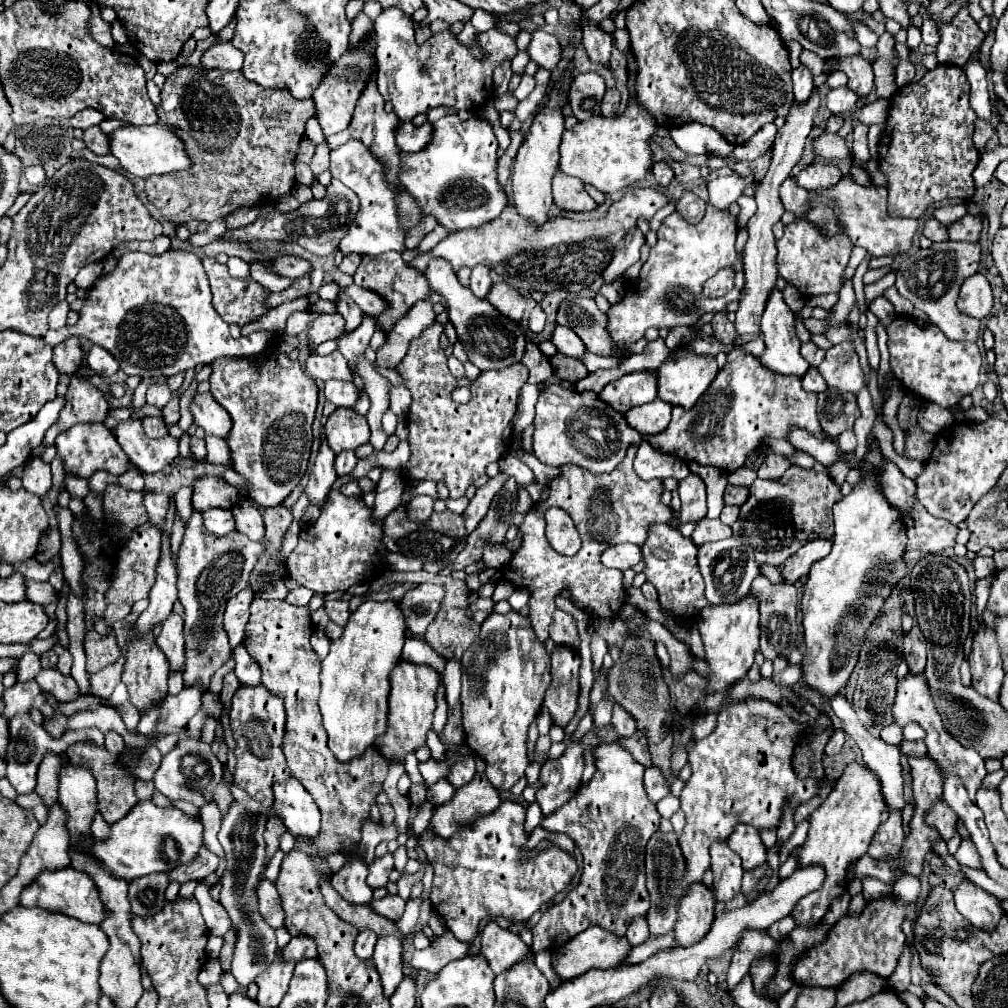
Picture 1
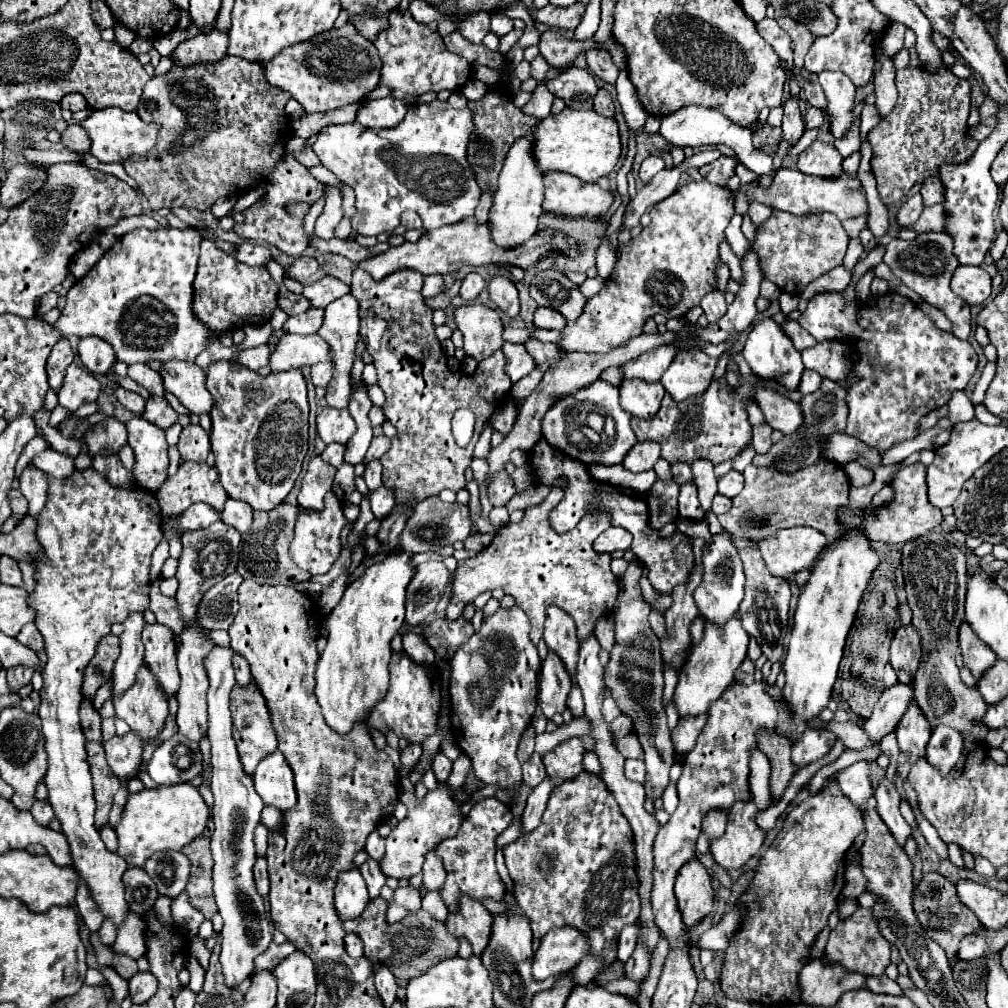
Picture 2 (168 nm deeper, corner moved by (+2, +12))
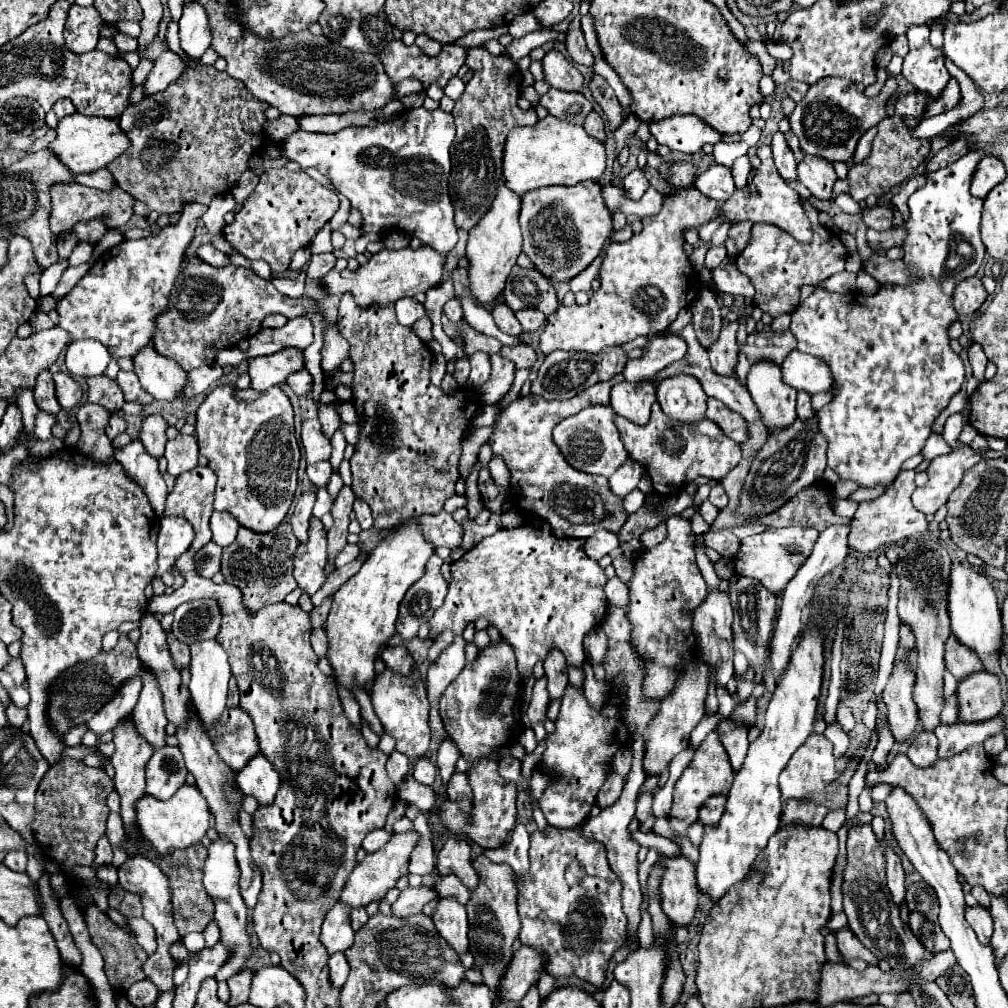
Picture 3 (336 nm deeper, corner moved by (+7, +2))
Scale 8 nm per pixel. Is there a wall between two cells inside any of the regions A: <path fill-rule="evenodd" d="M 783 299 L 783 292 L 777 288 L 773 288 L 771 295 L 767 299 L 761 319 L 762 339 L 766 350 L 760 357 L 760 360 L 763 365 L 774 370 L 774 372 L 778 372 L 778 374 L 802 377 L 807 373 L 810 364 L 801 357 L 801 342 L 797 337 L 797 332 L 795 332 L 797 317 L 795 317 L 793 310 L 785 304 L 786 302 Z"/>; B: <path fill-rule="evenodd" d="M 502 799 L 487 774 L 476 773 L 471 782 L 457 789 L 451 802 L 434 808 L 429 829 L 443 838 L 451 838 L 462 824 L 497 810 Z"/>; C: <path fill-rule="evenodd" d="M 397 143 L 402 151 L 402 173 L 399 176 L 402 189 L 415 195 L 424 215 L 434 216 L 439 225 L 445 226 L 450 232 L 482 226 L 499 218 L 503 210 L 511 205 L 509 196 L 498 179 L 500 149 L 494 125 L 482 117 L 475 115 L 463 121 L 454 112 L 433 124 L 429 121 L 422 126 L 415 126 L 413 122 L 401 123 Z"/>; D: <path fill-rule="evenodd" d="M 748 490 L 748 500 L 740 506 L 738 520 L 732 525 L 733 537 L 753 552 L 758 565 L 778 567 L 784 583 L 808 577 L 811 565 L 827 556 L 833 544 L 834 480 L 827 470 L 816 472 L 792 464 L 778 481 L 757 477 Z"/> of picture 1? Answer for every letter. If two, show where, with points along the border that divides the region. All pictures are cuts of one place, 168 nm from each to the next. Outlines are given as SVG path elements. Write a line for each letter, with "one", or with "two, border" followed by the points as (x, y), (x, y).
A: one
B: one
C: two, border (433, 124), (434, 134), (428, 145), (418, 152), (402, 153)
D: two, border (831, 539), (818, 537), (807, 541), (778, 567)

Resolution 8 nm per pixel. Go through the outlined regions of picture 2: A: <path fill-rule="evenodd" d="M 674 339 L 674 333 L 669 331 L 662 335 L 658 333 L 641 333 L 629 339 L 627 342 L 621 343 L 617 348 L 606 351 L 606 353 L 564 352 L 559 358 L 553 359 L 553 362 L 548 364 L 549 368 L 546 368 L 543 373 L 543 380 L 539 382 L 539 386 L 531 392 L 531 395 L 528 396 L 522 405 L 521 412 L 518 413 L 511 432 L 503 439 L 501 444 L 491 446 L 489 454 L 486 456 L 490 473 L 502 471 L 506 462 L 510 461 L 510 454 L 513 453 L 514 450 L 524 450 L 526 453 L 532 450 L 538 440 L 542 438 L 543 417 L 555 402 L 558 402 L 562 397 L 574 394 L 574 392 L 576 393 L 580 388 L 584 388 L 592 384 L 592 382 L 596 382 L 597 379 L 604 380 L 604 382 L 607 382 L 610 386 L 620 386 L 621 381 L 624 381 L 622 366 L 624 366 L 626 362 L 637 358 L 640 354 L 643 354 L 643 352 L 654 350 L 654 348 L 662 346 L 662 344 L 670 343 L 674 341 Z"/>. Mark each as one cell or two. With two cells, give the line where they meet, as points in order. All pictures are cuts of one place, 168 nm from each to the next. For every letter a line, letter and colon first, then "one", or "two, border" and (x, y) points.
A: two, border (621, 367), (605, 367), (599, 374), (600, 378)

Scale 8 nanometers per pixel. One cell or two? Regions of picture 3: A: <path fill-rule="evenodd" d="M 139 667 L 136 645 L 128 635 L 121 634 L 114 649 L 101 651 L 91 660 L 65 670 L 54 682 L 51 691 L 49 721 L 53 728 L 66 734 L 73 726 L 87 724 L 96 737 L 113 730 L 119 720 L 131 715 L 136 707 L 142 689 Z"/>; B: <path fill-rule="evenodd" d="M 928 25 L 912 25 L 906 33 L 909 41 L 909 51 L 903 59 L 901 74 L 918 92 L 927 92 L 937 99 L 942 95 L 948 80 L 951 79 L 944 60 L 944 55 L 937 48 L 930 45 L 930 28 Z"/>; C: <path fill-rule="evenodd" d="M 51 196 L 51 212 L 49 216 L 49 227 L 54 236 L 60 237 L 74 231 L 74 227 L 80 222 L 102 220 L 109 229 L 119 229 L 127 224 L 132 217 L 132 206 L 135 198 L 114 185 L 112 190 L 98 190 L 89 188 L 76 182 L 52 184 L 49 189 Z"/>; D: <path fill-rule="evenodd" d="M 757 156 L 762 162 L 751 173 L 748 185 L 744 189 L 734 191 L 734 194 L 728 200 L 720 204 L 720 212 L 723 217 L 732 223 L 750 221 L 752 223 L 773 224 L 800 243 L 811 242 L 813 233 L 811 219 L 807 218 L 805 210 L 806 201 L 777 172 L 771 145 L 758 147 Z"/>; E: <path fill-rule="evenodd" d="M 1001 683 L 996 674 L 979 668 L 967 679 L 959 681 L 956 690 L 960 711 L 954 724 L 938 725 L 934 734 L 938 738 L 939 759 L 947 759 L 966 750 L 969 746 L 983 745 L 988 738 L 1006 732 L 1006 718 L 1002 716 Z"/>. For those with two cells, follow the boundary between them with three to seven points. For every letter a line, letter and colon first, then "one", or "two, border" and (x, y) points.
A: two, border (138, 675), (127, 680), (87, 723)
B: one
C: one
D: one
E: two, border (1000, 713), (991, 718), (981, 719), (978, 722), (958, 721)

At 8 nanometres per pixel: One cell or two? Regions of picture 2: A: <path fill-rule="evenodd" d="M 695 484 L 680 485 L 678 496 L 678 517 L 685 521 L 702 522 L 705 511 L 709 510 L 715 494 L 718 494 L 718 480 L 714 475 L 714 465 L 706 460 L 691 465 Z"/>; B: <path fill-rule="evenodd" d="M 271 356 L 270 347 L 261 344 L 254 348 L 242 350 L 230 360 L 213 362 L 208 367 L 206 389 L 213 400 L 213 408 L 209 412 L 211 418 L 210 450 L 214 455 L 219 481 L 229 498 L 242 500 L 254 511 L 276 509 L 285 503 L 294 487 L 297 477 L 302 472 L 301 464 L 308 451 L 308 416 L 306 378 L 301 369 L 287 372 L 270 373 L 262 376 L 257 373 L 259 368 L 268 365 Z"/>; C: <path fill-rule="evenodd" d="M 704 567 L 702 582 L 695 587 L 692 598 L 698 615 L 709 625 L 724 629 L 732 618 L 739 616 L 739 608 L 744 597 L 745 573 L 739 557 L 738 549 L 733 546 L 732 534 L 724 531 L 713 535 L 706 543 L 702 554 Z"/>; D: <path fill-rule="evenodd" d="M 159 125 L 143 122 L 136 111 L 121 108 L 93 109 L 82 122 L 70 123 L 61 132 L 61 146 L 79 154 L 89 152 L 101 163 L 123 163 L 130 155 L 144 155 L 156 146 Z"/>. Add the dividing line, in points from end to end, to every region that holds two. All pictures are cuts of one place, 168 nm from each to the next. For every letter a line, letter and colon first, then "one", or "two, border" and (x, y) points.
A: two, border (695, 484), (697, 498), (700, 507), (704, 511)
B: two, border (229, 360), (243, 365), (256, 371)
C: one
D: two, border (78, 123), (89, 138), (89, 151)

